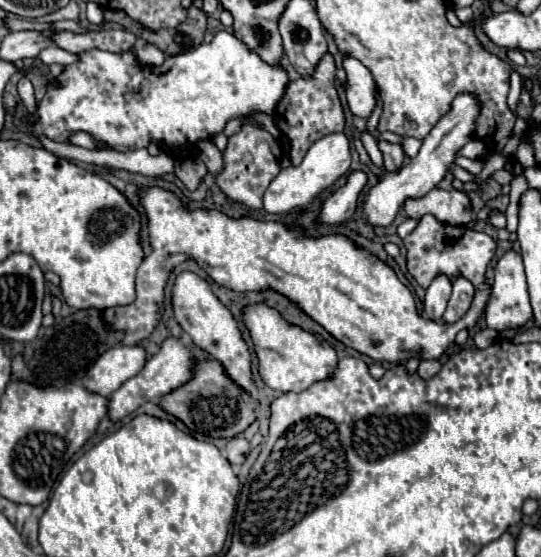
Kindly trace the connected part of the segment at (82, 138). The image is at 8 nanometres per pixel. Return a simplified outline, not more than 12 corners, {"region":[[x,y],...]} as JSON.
{"region":[[72,133],[70,143],[104,149],[104,145],[96,143],[88,133]]}

